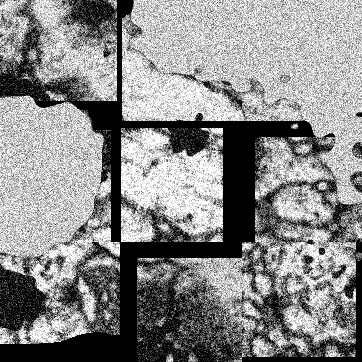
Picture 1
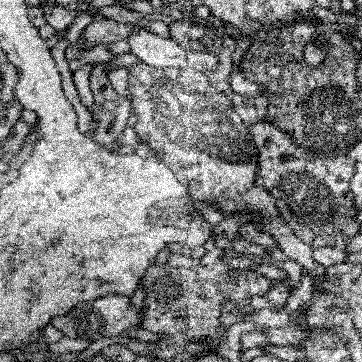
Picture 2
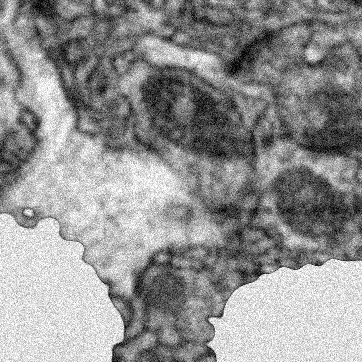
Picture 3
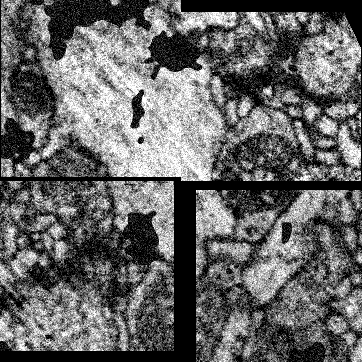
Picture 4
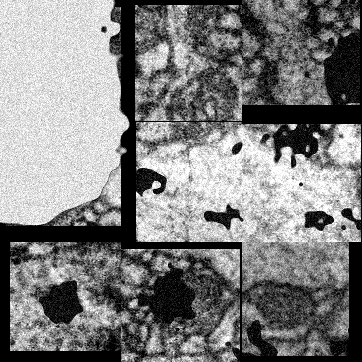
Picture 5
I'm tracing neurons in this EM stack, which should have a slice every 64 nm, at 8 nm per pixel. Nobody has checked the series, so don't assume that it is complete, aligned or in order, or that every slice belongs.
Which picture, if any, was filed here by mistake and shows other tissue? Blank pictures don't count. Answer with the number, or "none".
1

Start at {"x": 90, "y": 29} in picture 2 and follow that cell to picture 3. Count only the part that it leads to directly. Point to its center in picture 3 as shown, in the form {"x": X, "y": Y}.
{"x": 137, "y": 22}

